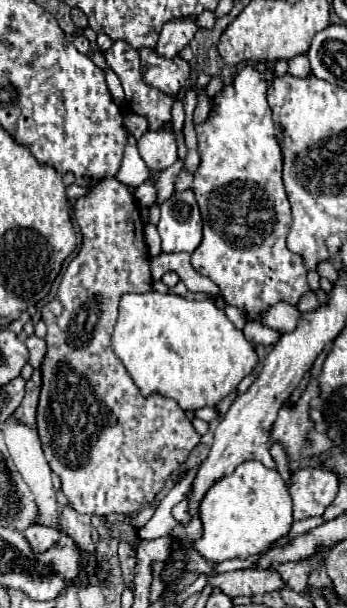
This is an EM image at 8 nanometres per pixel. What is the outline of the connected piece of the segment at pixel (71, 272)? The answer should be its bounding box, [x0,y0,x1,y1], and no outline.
[37,177,199,515]

